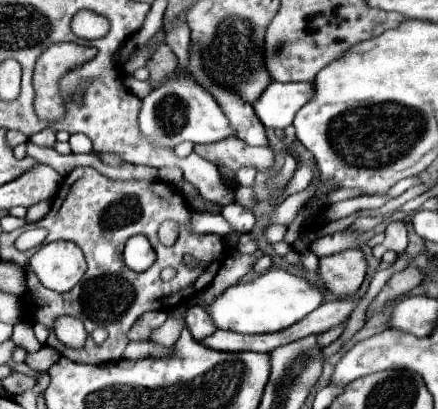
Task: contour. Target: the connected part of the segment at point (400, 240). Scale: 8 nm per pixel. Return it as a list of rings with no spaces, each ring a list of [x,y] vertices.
[[[390,221],[386,225],[386,239],[384,239],[384,243],[376,245],[372,251],[374,251],[374,257],[380,259],[384,251],[392,249],[396,253],[402,253],[406,249],[406,245],[408,245],[408,237],[406,237],[404,223],[402,221]]]

